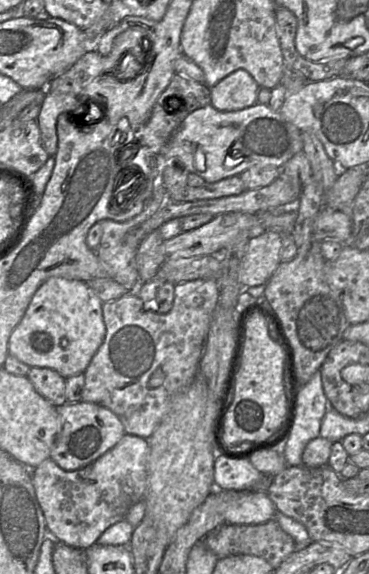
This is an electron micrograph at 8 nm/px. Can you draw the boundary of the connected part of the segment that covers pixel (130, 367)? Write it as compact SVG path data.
M196 279L174 286L173 306L166 314L146 310L135 293L103 303L106 335L84 372L82 401L108 408L121 420L125 433L148 439L170 409L175 396L193 381L198 372L218 299L217 280Z

